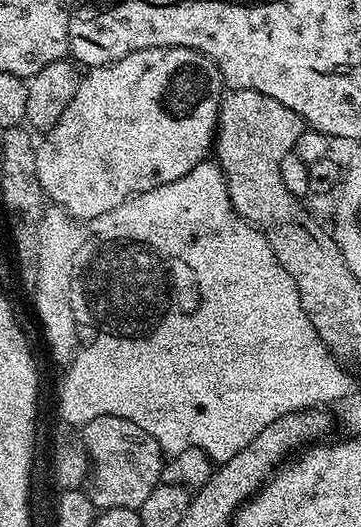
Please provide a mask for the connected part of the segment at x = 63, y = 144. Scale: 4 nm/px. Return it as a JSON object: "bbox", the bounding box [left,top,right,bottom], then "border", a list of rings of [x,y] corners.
{"bbox":[35,48,222,220],"border":[[[147,48],[146,50],[134,50],[130,54],[126,54],[126,58],[118,58],[118,62],[113,64],[88,68],[85,73],[80,76],[80,84],[74,90],[74,98],[70,98],[70,106],[66,106],[66,110],[62,110],[62,118],[58,118],[58,122],[49,132],[43,133],[41,140],[44,141],[40,140],[35,145],[38,182],[41,184],[41,190],[45,197],[51,203],[53,200],[56,203],[53,205],[57,209],[67,212],[73,220],[98,218],[98,214],[106,214],[110,210],[114,210],[114,206],[126,202],[131,196],[137,196],[146,190],[154,190],[158,186],[169,184],[190,174],[190,170],[194,170],[194,166],[209,159],[216,139],[216,118],[220,113],[222,99],[222,81],[210,58],[206,58],[198,50],[189,48]]]}

